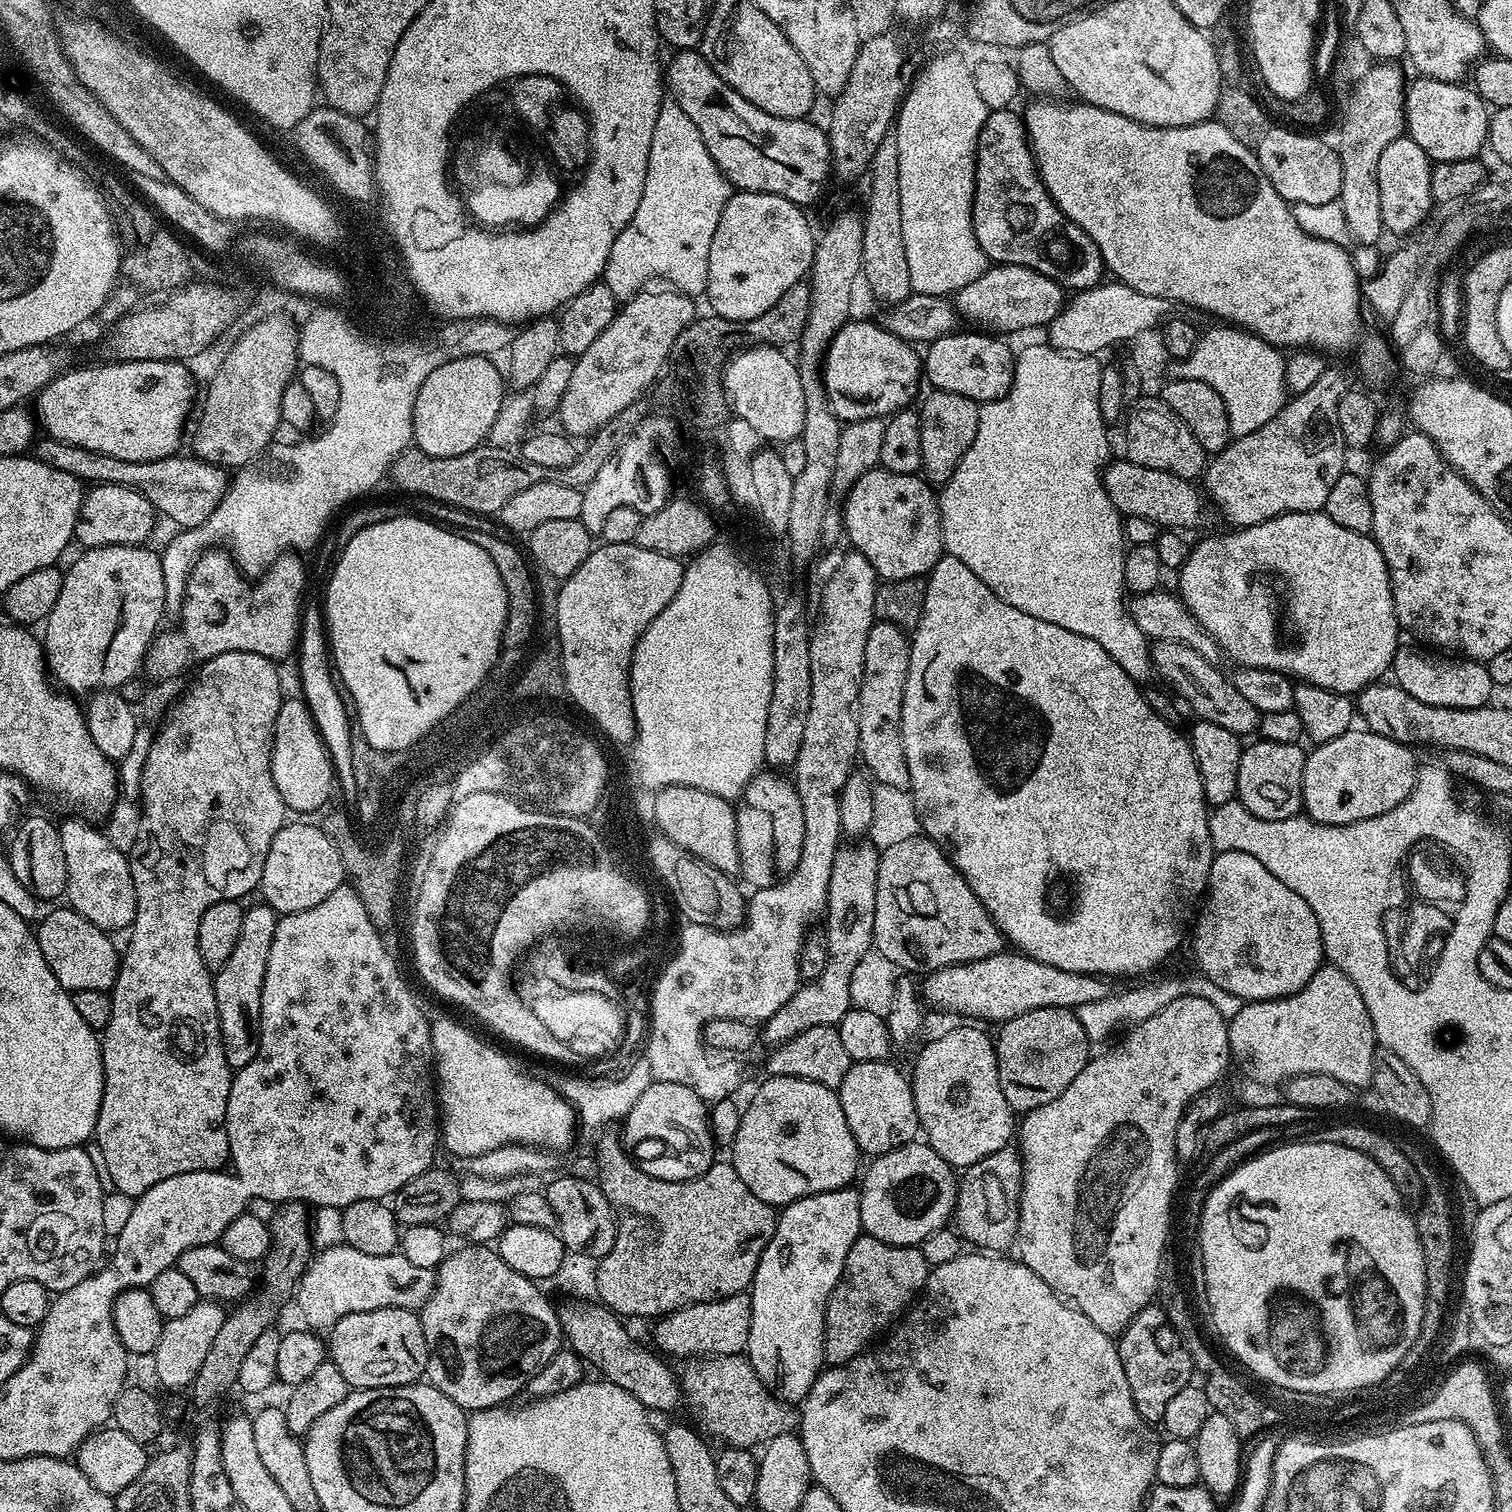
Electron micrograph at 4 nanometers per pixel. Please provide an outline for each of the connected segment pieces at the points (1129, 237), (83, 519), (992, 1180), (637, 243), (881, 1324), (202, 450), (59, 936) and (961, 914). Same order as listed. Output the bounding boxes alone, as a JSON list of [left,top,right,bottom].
[[1022,98,1362,354],[74,484,156,549],[954,1147,1024,1254],[606,98,734,302],[824,1234,929,1367],[192,315,298,468],[35,906,121,992],[872,834,1006,974]]

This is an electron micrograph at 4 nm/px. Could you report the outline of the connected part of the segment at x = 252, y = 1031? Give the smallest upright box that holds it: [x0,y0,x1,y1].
[214,902,278,1070]

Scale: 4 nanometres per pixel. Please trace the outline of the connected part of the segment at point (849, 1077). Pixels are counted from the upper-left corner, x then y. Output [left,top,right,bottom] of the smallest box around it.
[838,1060,920,1158]

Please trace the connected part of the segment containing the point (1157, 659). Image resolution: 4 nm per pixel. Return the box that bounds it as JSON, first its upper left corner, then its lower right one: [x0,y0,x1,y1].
[1150,640,1262,738]

